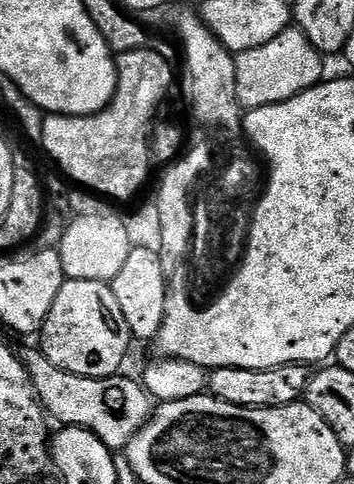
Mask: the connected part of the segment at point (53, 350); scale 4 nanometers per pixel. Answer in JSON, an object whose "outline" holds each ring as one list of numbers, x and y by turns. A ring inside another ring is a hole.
{"outline":[[65,280,58,299,54,299,54,307,50,307,50,315,46,315,38,340,39,348,54,367,83,377,117,376,123,370,120,368,128,357,128,348,134,344,111,284,102,281]]}

